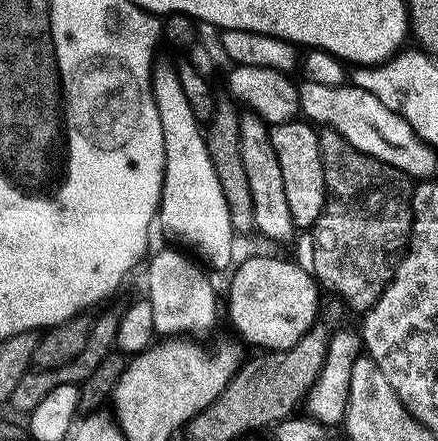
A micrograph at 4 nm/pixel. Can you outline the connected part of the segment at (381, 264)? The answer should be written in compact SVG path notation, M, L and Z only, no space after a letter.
M325 128L320 131L321 155L325 169L325 211L321 219L312 227L313 266L311 273L326 291L338 294L361 316L375 308L377 301L393 283L397 266L409 248L409 238L413 235L413 192L414 183L408 174L396 170L386 162L372 158L356 150L339 132Z

